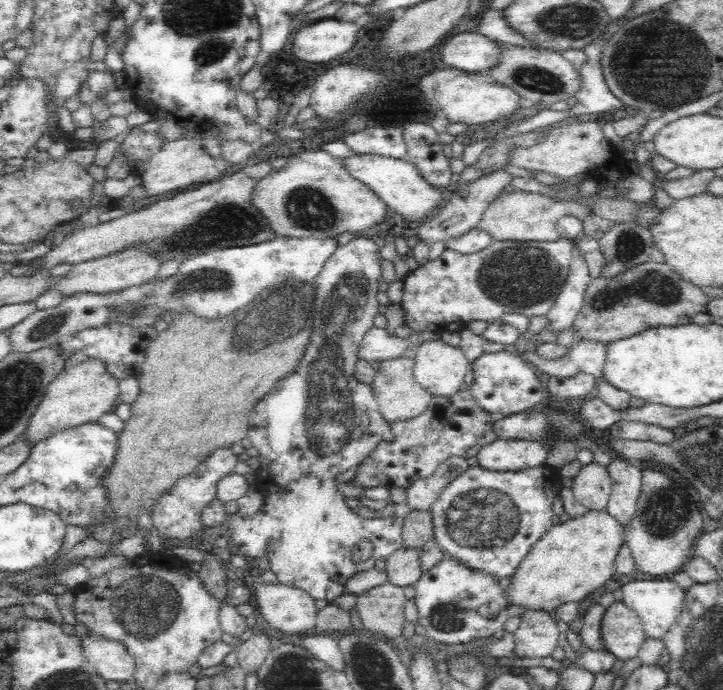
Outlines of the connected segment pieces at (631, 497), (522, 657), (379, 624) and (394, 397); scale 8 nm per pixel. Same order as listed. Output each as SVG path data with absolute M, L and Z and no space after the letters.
M614 454L607 471L611 478L611 494L605 507L606 513L627 526L637 508L642 484L641 470Z
M531 610L521 616L515 635L514 658L518 665L526 660L551 656L559 645L558 625L548 611Z
M388 582L358 595L355 608L361 618L361 629L385 639L400 636L406 619L405 596L404 588Z
M398 357L380 361L378 370L375 372L372 387L375 399L379 404L379 411L386 422L396 420L408 420L424 412L431 400L431 394L423 386L415 381L413 375L414 359Z

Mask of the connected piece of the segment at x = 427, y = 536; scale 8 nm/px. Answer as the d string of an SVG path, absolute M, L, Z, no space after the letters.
M413 510L403 519L403 547L422 549L426 542L434 539L430 510Z

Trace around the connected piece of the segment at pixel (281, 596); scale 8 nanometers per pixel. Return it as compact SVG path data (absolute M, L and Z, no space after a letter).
M260 574L253 580L256 610L272 628L287 635L315 627L319 610L308 593L282 584L268 584Z

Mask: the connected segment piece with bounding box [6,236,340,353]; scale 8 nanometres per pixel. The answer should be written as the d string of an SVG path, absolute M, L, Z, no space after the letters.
M276 236L263 243L220 248L188 257L179 264L176 274L161 281L152 279L138 286L106 294L81 292L68 295L60 304L37 310L18 325L6 330L10 337L10 352L29 353L65 340L76 332L110 323L125 324L132 328L153 326L158 318L166 314L166 310L171 315L178 314L180 310L190 310L200 318L218 320L238 312L256 300L256 296L263 290L284 280L312 282L339 246L336 237Z

